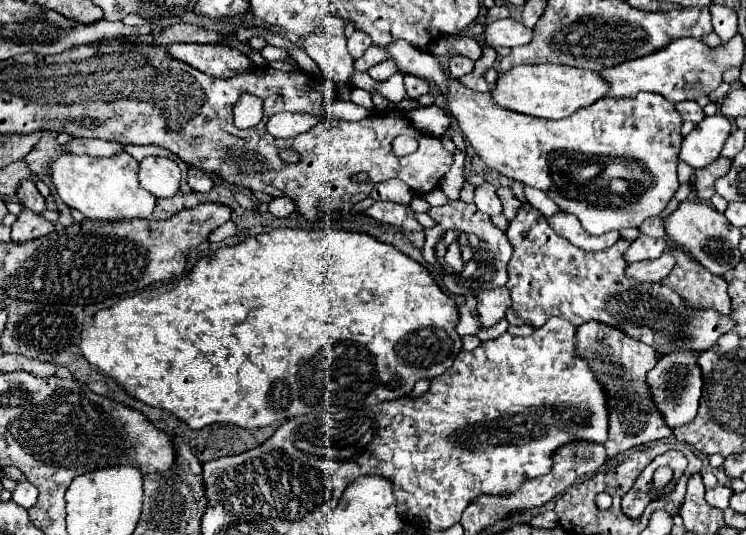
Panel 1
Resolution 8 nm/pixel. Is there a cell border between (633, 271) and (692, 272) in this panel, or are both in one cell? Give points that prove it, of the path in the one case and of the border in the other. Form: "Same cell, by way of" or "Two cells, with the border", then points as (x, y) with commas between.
Two cells, with the border (660, 282), (671, 272), (671, 269), (673, 269), (673, 267), (675, 266), (675, 258), (671, 257), (671, 254), (668, 254), (666, 252)

